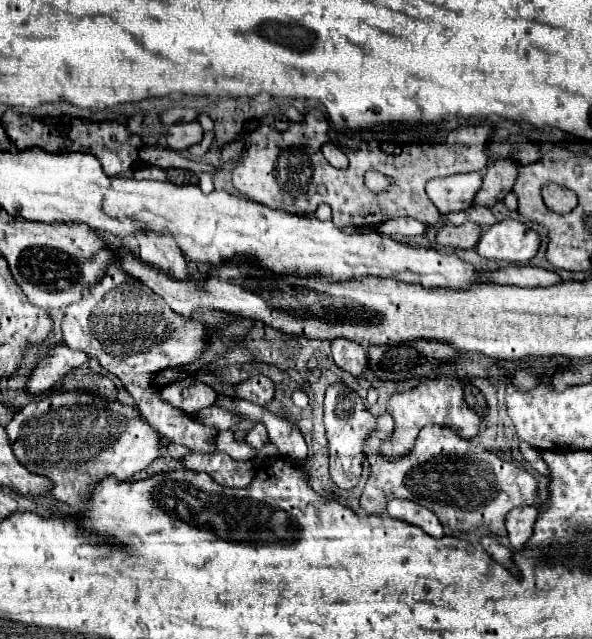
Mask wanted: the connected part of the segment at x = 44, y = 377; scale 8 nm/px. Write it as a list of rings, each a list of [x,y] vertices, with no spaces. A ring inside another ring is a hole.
[[[64,344],[52,346],[48,352],[40,354],[40,360],[32,374],[28,376],[28,382],[24,384],[24,392],[28,396],[42,396],[50,394],[56,384],[74,368],[82,366],[88,360],[88,356],[80,350],[70,350]]]

